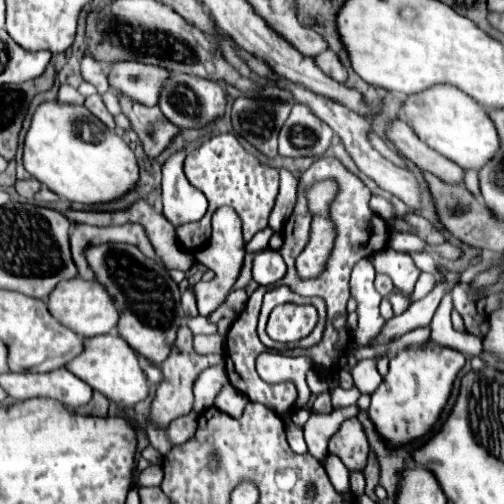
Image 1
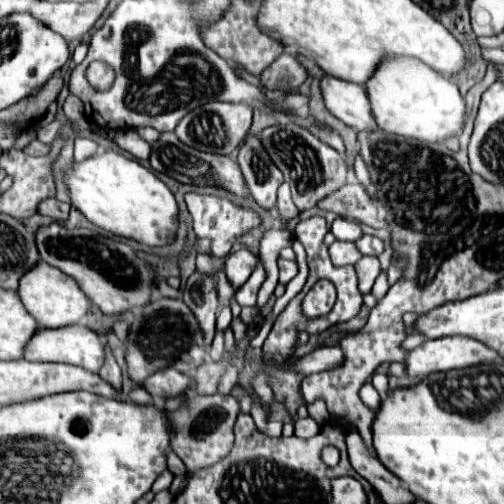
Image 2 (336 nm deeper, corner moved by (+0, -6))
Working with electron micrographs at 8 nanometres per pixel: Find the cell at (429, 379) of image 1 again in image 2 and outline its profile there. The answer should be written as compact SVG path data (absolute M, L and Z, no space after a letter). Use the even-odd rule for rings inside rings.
M448 336L426 340L406 356L406 376L420 378L438 370L454 370L496 360L498 354L472 338Z

